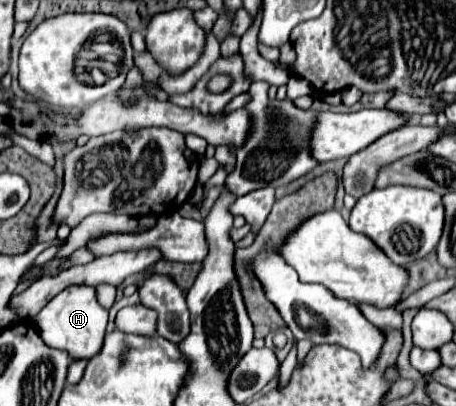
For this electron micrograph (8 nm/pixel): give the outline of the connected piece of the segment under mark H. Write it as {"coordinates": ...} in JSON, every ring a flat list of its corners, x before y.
{"coordinates":[[71,286,57,294,33,320,39,336,49,344,49,348,69,352,71,360,91,360,103,348,107,310,97,302,95,288,91,286]]}

